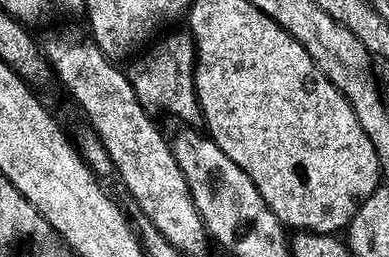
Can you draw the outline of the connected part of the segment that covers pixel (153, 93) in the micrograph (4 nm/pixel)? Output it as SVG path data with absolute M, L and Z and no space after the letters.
M186 30L169 32L159 35L145 51L129 61L130 85L140 106L144 106L147 112L167 112L183 125L194 126L200 120L198 99L194 89L194 40Z

